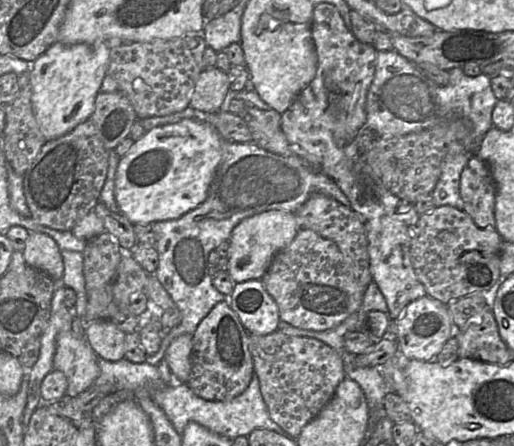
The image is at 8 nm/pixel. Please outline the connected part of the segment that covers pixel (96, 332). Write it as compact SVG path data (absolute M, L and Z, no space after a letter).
M109 320L86 324L85 338L96 355L109 361L125 358L126 333Z

